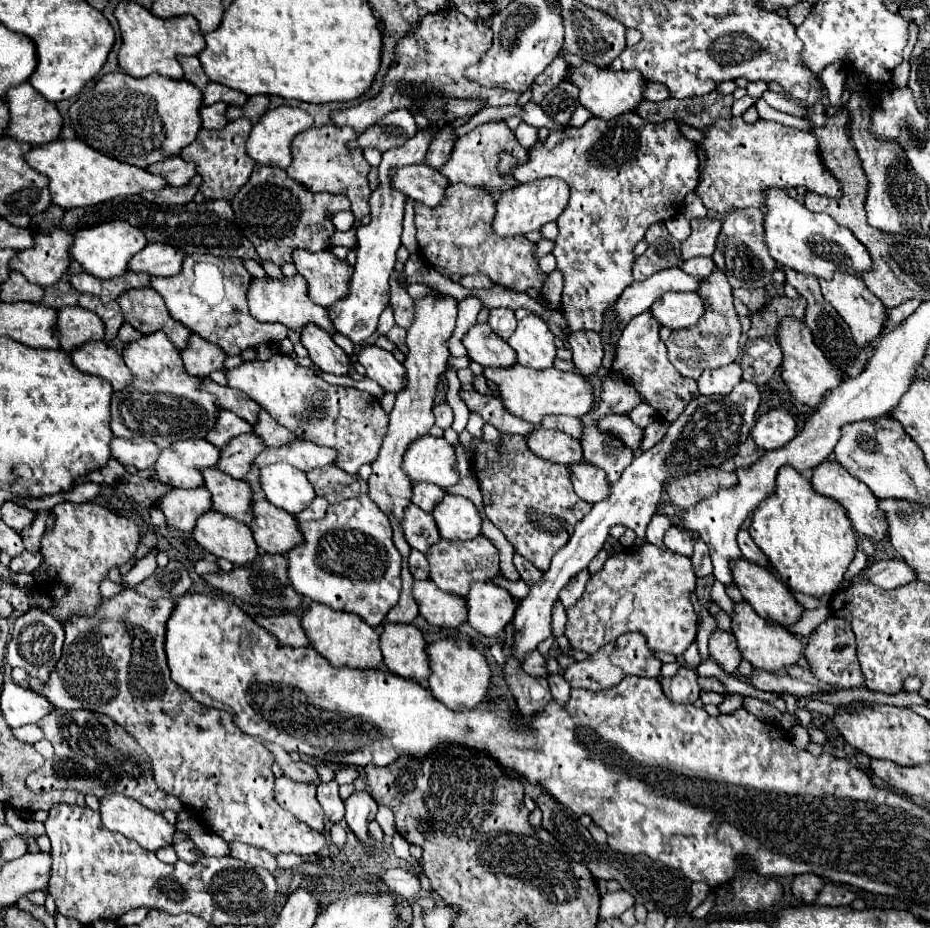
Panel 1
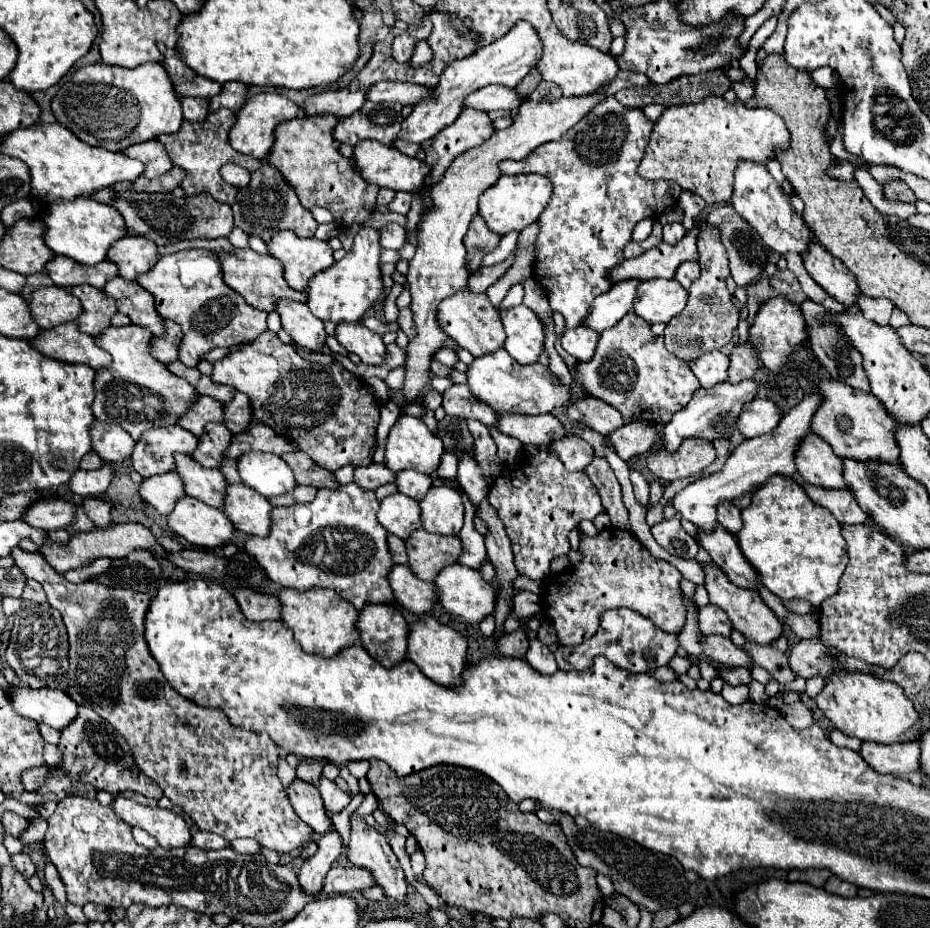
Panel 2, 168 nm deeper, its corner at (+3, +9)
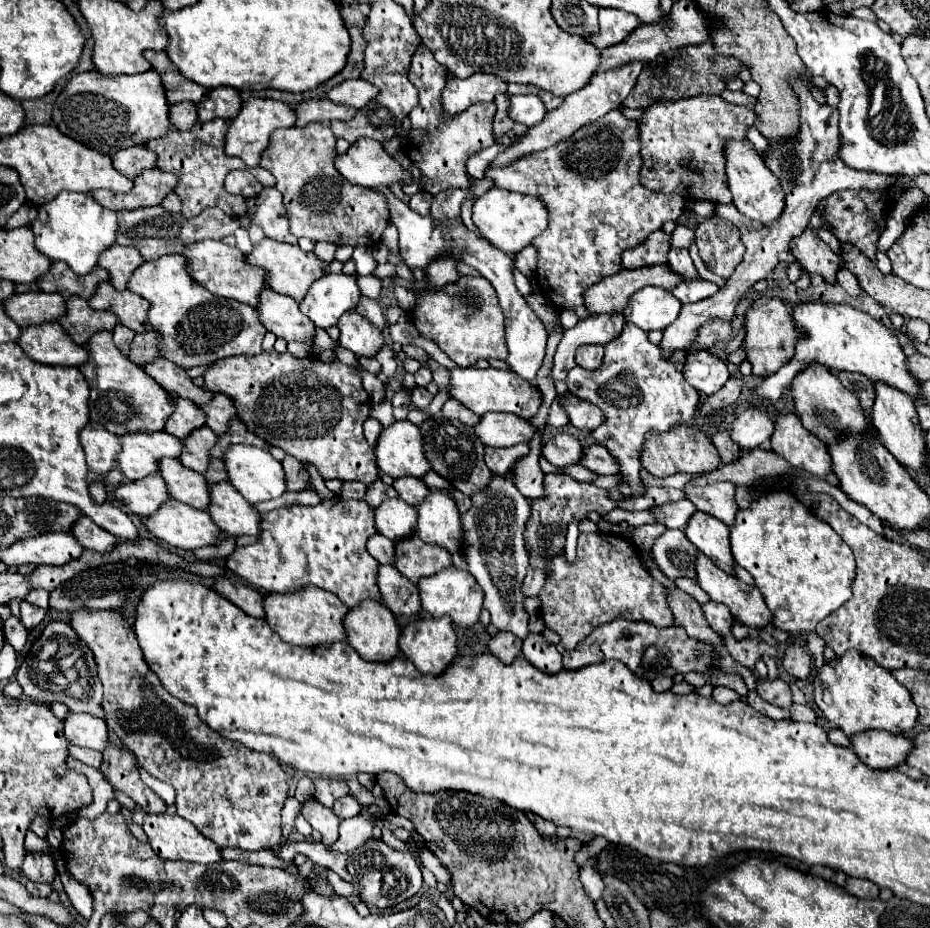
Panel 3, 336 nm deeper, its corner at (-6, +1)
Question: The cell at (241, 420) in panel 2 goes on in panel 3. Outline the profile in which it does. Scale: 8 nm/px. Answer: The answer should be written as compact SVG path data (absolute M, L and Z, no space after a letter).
M214 394L208 404L200 404L200 410L206 416L206 426L216 434L224 434L226 422L230 422L230 418L236 418L234 404L224 394Z

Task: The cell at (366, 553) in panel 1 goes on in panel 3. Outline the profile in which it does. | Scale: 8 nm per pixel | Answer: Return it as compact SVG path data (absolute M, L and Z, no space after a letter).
M334 496L330 500L322 500L316 506L284 506L264 516L260 540L250 546L236 548L226 558L226 568L262 592L286 592L312 584L336 594L348 608L354 608L358 602L366 598L380 600L376 584L378 562L374 562L370 554L366 554L366 538L370 538L370 534L376 534L374 512L364 500L342 500Z

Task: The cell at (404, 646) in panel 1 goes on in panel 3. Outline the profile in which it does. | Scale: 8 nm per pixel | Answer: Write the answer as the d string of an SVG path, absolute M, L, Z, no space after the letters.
M362 600L356 608L350 608L346 616L342 618L342 624L346 628L346 642L364 658L364 660L380 660L388 662L398 654L398 638L400 630L386 606L382 606L376 600Z

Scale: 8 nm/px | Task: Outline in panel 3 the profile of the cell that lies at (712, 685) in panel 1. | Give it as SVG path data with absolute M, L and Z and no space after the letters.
M758 680L756 692L760 698L764 698L770 704L776 704L780 708L790 708L792 706L792 692L790 686L784 680Z

